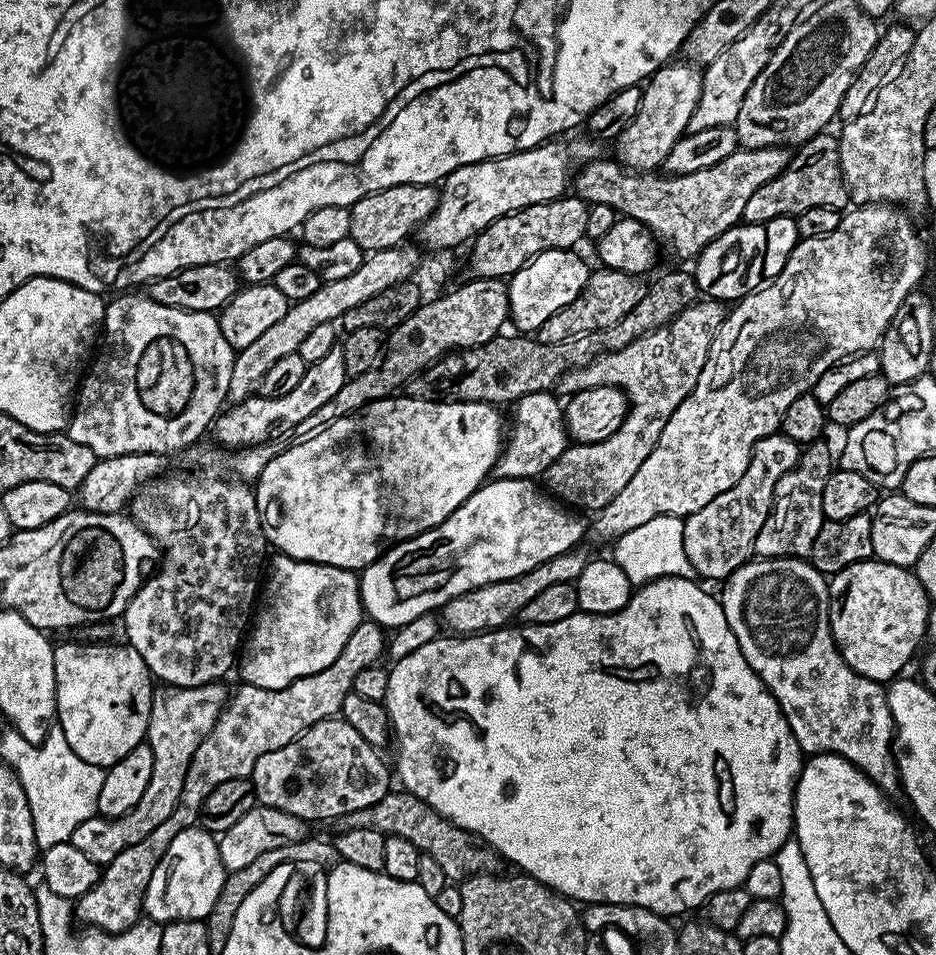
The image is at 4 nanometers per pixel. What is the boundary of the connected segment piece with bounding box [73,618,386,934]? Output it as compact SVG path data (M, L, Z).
M364 618L354 634L346 638L342 654L338 654L334 662L330 662L330 666L311 672L309 676L298 678L278 690L266 690L262 686L241 683L240 689L229 695L228 704L222 710L218 722L214 722L214 730L210 730L210 734L202 738L202 746L194 750L194 758L190 758L186 782L182 782L182 794L178 806L174 806L174 814L170 814L170 818L166 818L162 826L156 826L146 838L122 850L105 865L100 880L75 901L75 921L110 934L125 932L139 923L143 915L145 890L162 854L166 854L170 842L174 842L177 834L182 834L182 830L193 827L199 821L203 803L213 794L214 788L231 779L251 777L255 762L262 754L294 742L315 723L339 717L342 702L346 694L352 691L356 675L361 670L366 670L366 666L381 663L385 652L385 629Z

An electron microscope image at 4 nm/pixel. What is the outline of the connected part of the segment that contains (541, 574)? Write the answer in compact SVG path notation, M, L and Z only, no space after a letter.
M577 546L566 554L550 558L550 562L542 562L542 566L534 566L534 570L526 574L518 574L518 578L506 578L502 582L490 582L478 590L470 590L444 604L443 627L457 636L475 636L478 632L491 632L494 628L511 625L519 617L522 606L527 606L533 598L538 598L542 590L550 586L575 582L589 559L590 553L584 549L584 546Z

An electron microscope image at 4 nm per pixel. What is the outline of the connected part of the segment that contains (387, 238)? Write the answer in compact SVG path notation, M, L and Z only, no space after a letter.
M403 184L390 186L386 190L378 190L374 194L366 194L358 198L348 209L350 214L350 238L358 242L365 254L399 248L409 239L408 235L415 233L420 225L434 214L438 206L439 191L430 184Z

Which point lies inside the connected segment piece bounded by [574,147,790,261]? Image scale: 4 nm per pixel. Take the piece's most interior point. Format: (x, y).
(686, 212)

